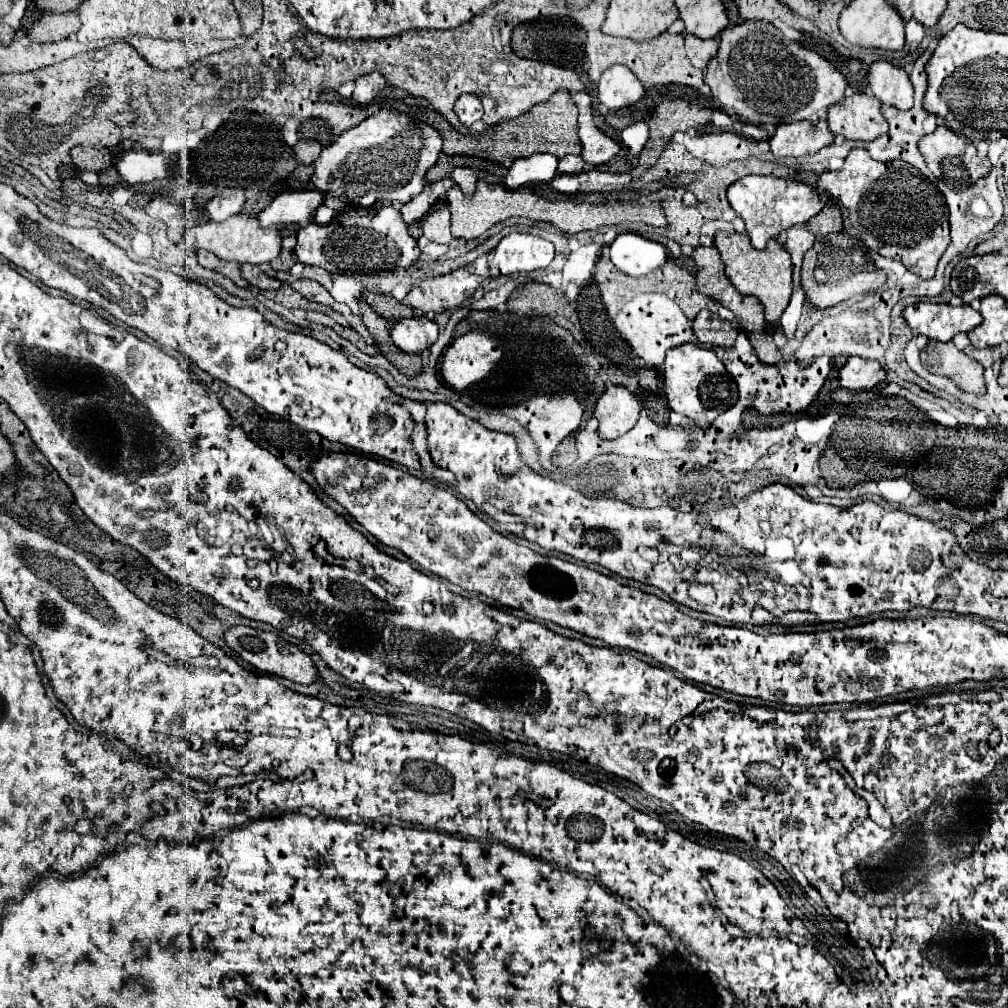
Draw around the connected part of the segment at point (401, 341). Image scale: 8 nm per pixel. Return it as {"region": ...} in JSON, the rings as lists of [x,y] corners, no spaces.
{"region":[[[423,315],[411,319],[399,319],[391,327],[393,343],[405,353],[421,353],[431,343],[435,343],[437,335],[439,335],[437,323]]]}

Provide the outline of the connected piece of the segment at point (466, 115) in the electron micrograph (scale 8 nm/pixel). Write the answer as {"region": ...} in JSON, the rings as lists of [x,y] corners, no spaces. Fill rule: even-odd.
{"region":[[[471,93],[461,95],[461,97],[457,99],[457,103],[455,103],[455,113],[459,115],[461,123],[465,123],[465,125],[469,127],[471,123],[475,123],[477,119],[483,117],[481,99],[479,99],[477,95],[471,95]]]}

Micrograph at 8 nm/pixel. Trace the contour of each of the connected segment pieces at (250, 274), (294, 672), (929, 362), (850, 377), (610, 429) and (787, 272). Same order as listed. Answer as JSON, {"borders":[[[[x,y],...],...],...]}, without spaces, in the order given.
{"borders":[[[[243,263],[241,265],[241,271],[243,271],[243,277],[253,283],[255,287],[259,289],[279,289],[281,283],[277,279],[271,279],[269,275],[265,275],[259,265],[251,265],[251,263]]],[[[233,625],[225,631],[223,635],[227,647],[239,655],[243,661],[247,661],[249,665],[257,667],[263,673],[271,673],[271,675],[279,675],[283,679],[295,681],[295,683],[313,683],[319,679],[317,669],[313,667],[313,661],[307,653],[303,653],[301,649],[297,649],[295,645],[287,643],[285,639],[281,639],[275,633],[267,633],[267,631],[259,631],[253,627],[245,627],[245,625]]],[[[929,341],[921,351],[925,369],[937,375],[949,375],[961,389],[969,393],[985,393],[983,365],[955,347],[953,341]]],[[[849,357],[839,373],[839,385],[845,389],[871,389],[885,379],[885,369],[873,361],[863,357]]],[[[611,385],[599,397],[593,417],[599,421],[599,435],[603,439],[617,439],[631,431],[637,423],[641,403],[635,393],[623,385]]],[[[719,231],[715,235],[715,247],[719,249],[721,259],[725,263],[725,275],[731,279],[735,289],[743,295],[755,295],[763,303],[765,319],[769,323],[779,321],[781,313],[789,305],[793,289],[789,251],[777,239],[771,239],[763,251],[757,251],[755,247],[751,247],[747,233],[729,233],[729,231]]]]}

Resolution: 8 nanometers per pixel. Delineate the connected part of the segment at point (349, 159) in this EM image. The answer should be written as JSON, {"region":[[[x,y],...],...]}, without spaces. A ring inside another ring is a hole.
{"region":[[[383,107],[357,127],[343,131],[333,145],[321,151],[311,183],[325,193],[323,203],[335,211],[375,207],[389,201],[407,203],[411,195],[423,189],[425,171],[437,161],[441,143],[443,139],[435,127]]]}

